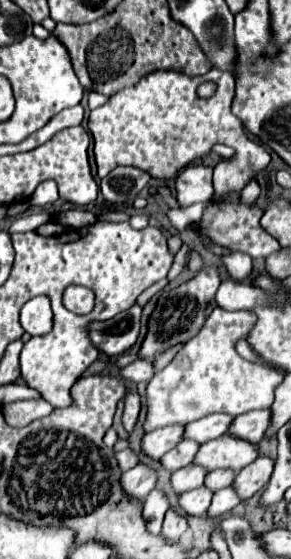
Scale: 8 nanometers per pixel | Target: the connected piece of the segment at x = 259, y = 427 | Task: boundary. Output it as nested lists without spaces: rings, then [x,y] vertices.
[[[254,410],[248,414],[240,414],[240,416],[236,416],[236,420],[232,422],[228,432],[234,434],[236,438],[258,444],[270,426],[270,418],[272,418],[270,410]]]

